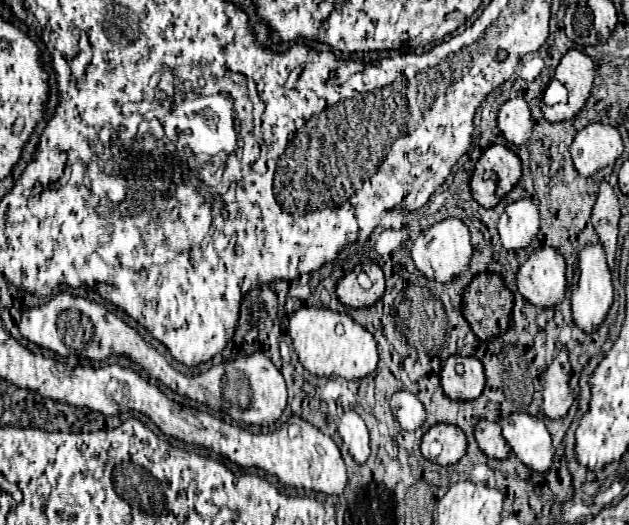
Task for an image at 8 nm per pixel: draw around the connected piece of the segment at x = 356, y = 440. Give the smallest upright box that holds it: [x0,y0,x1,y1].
[338,410,370,464]

